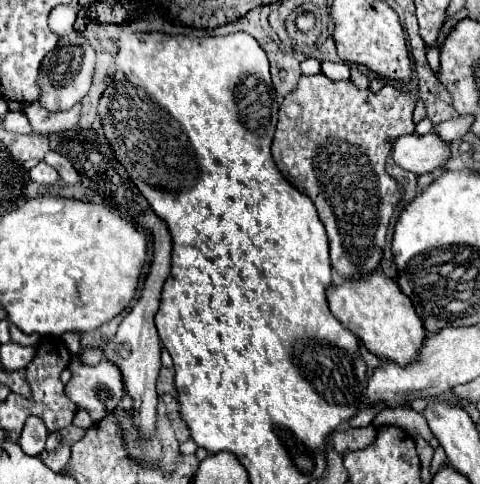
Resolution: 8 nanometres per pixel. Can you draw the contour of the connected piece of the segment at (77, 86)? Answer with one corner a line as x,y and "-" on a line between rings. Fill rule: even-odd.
71,32
61,36
57,46
45,56
39,74
41,96
39,102
47,110
67,110
77,104
91,88
91,78
95,70
95,48
89,44
83,32

